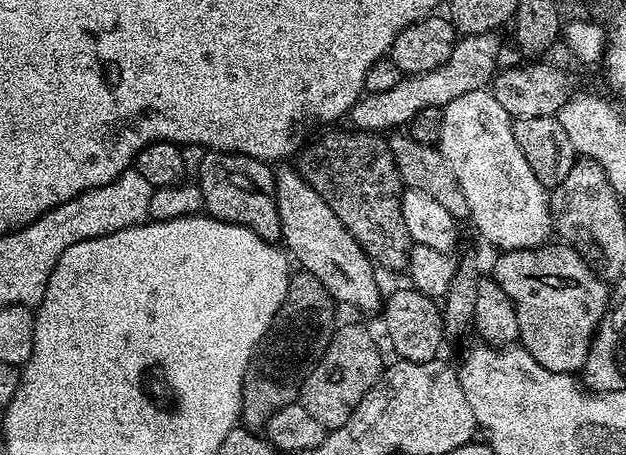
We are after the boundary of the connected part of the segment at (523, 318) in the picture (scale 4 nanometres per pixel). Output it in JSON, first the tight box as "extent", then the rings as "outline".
{"extent":[490,243,610,375],"outline":[[[545,243],[538,249],[505,249],[500,258],[490,265],[490,277],[501,285],[506,295],[513,301],[517,311],[519,344],[546,371],[576,375],[586,363],[586,355],[592,346],[592,336],[600,325],[600,320],[610,304],[610,285],[597,273],[593,273],[580,257],[576,249],[563,243]]]}

